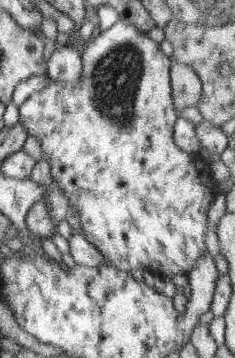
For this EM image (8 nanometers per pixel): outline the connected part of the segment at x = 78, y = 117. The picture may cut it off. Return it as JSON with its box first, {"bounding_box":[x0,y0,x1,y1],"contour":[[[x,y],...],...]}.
{"bounding_box":[19,18,218,276],"contour":[[[119,18],[108,30],[102,31],[98,36],[91,38],[87,42],[82,42],[82,76],[77,86],[68,85],[69,82],[57,82],[49,78],[48,86],[42,91],[30,95],[26,101],[19,106],[19,121],[29,135],[34,135],[39,140],[46,156],[51,164],[51,177],[54,184],[63,190],[64,196],[68,198],[70,209],[78,210],[78,218],[82,225],[82,234],[88,242],[94,244],[101,250],[107,264],[120,270],[148,270],[148,272],[158,272],[173,276],[174,274],[187,274],[192,270],[199,258],[207,250],[205,245],[205,234],[208,227],[207,212],[218,194],[218,182],[211,174],[207,173],[208,163],[202,160],[197,154],[187,153],[180,150],[174,142],[173,128],[177,121],[175,106],[171,95],[170,65],[172,58],[165,56],[159,44],[150,39],[147,34],[142,34],[138,28],[128,21]]]}

